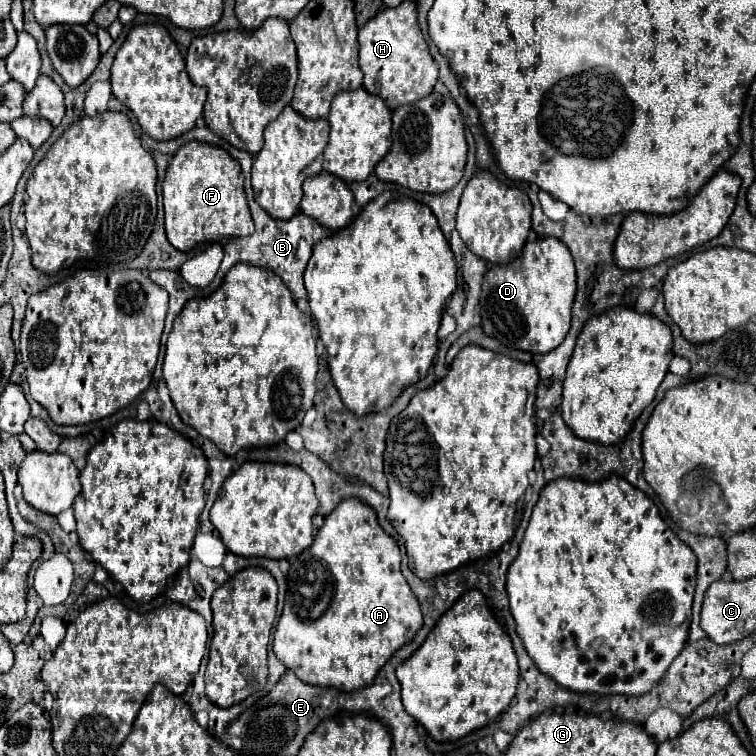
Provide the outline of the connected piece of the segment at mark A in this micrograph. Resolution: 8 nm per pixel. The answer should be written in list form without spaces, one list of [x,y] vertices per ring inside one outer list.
[[[342,500],[342,504],[326,516],[314,544],[306,552],[290,558],[288,590],[282,616],[276,624],[272,650],[304,684],[352,692],[370,686],[376,672],[402,644],[414,638],[420,626],[420,604],[400,572],[400,546],[396,538],[382,530],[376,512],[368,504],[362,504],[362,500]]]

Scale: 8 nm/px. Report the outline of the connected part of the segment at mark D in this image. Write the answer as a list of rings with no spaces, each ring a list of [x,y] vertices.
[[[536,236],[526,242],[518,262],[492,264],[482,280],[480,296],[480,316],[482,328],[488,336],[500,340],[504,346],[526,350],[532,354],[546,354],[562,344],[570,330],[570,308],[576,294],[576,268],[568,246],[564,246],[556,236]]]

